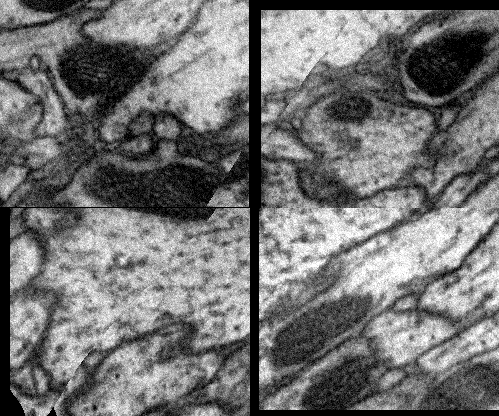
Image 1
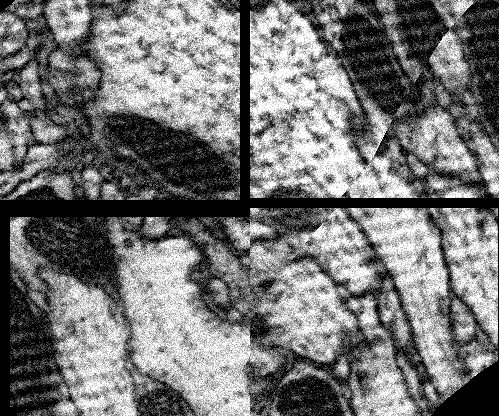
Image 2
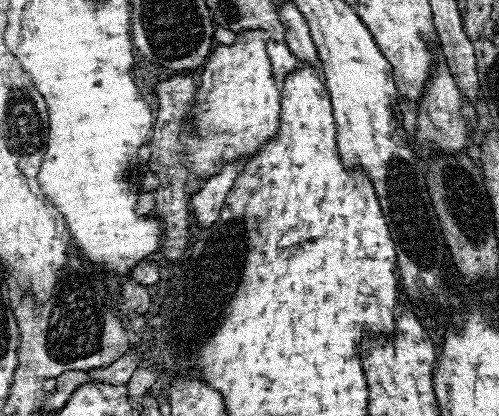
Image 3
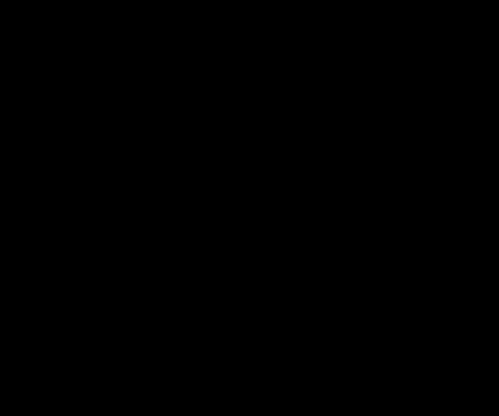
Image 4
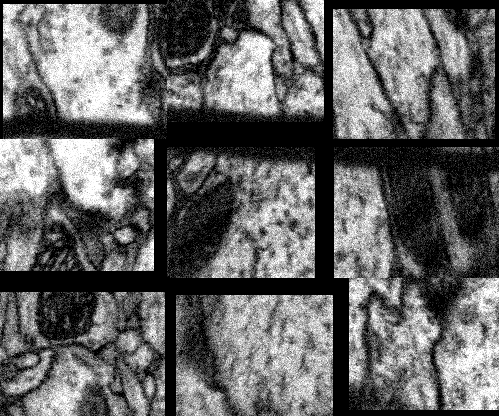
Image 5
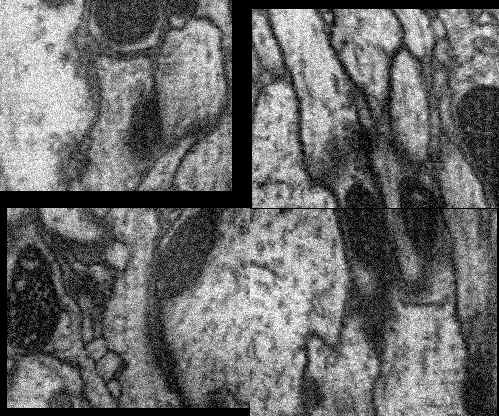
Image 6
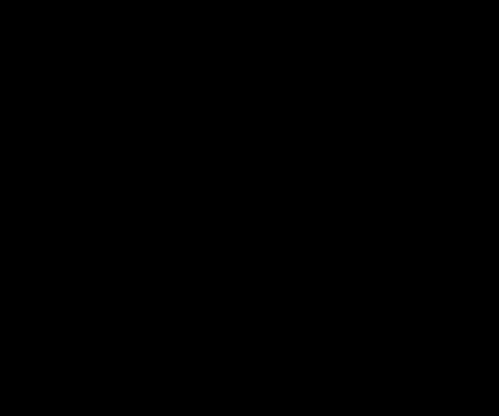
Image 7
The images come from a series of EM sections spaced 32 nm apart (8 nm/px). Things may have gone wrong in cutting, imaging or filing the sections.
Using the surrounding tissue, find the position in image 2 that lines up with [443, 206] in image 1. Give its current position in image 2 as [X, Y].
[384, 287]

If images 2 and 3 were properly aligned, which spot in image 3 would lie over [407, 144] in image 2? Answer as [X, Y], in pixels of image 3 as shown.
[419, 146]

